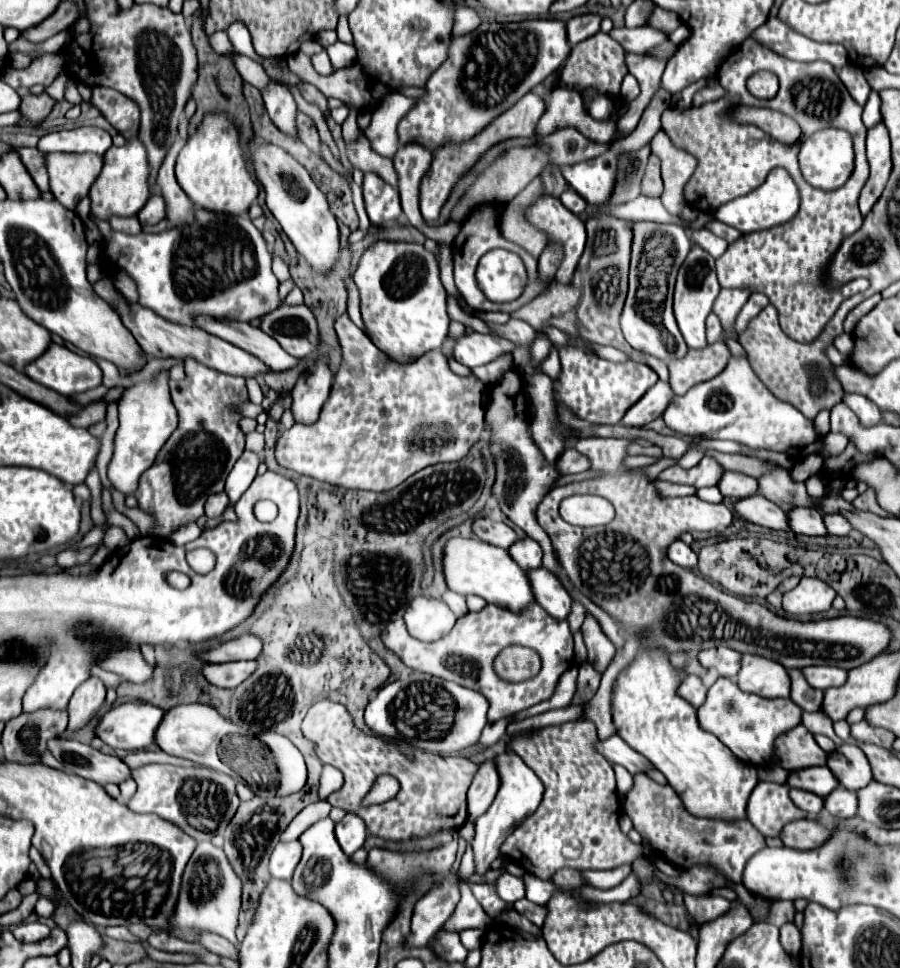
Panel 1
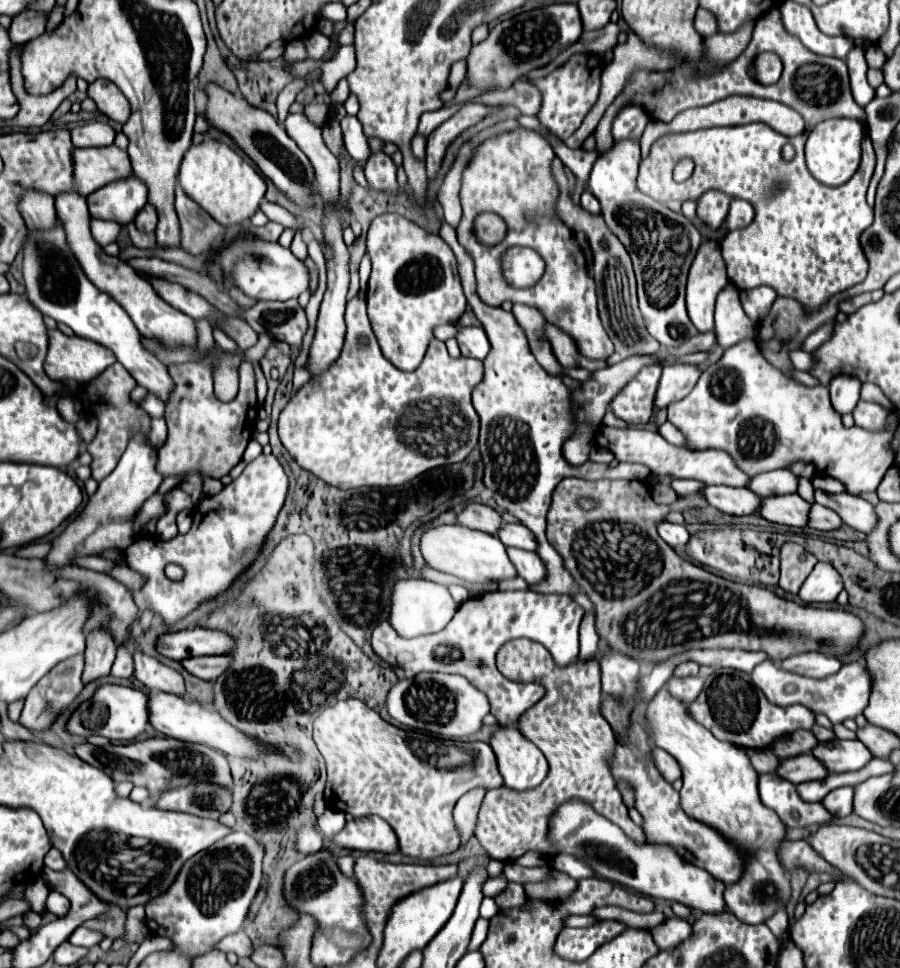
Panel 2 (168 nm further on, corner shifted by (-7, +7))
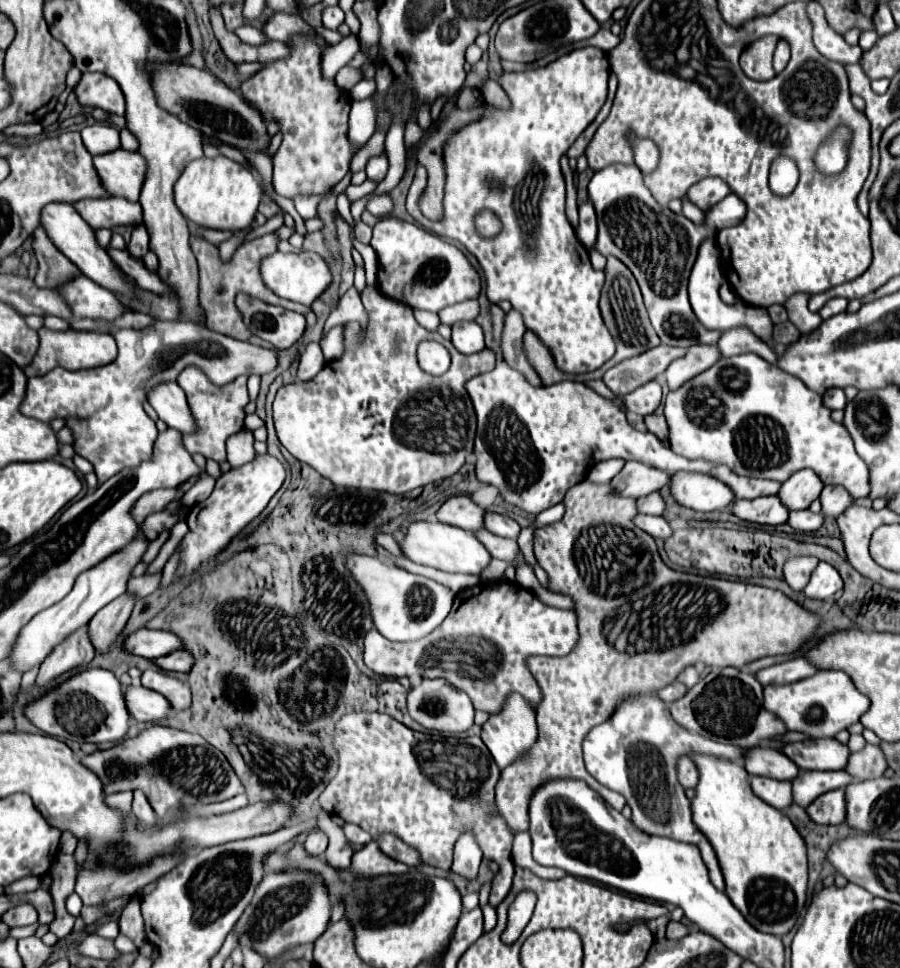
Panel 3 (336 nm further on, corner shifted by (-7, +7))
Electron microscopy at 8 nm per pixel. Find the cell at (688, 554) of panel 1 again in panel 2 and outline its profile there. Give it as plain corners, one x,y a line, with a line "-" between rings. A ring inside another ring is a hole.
663,522
663,524
659,524
657,530
659,530
659,536
673,548
685,548
689,542
689,532
685,530
685,526

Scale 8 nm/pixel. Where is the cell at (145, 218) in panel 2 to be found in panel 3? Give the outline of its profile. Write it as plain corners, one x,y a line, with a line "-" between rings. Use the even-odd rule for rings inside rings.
143,224
135,226
131,242
127,244
127,250
131,256
137,256
137,260
141,260
145,256
145,252
149,252
149,234

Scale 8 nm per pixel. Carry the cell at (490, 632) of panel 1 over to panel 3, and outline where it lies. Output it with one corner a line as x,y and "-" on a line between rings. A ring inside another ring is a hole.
491,582
461,590
443,624
419,642
391,642
373,628
365,636
365,664
385,678
445,678
471,698
475,710
495,714
511,692
519,692
537,704
541,690
527,668
527,658
537,654
565,656
573,650
577,638
573,610
547,606
515,582

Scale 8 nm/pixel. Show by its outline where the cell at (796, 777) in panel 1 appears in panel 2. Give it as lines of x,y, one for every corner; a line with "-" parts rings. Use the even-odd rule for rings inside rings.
801,754
791,760
781,760
777,774
793,784
801,784
811,780
823,780
829,776
829,770
819,760
815,760
815,756

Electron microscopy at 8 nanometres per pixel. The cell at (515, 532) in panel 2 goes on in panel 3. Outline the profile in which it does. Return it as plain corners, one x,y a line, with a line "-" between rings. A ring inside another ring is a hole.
485,512
485,524
483,524
489,532
497,534
497,536
503,536
503,538
517,538
521,528
519,524
509,518
509,516
503,516
503,514
495,514
495,512

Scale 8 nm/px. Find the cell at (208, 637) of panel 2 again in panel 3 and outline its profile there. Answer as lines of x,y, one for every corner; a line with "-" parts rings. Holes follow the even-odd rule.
141,628
125,638
123,650
143,658
159,658
159,656
167,656
169,652
181,650
181,640
165,630

